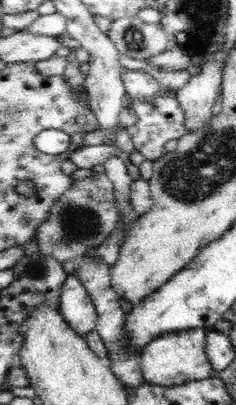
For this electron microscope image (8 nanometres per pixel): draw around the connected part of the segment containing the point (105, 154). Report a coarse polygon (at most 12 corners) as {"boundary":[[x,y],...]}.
{"boundary":[[101,143],[79,146],[67,157],[77,168],[91,169],[109,156],[119,156],[127,173],[135,180],[142,177],[128,152]]}

